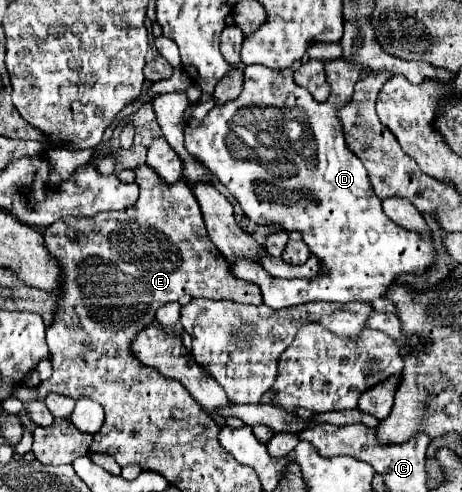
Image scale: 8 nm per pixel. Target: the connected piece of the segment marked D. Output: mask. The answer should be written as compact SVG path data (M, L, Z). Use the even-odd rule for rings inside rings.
M339 58L325 62L325 74L327 82L331 84L331 94L327 102L317 102L293 80L291 68L273 72L261 64L251 64L245 68L245 84L237 100L213 106L201 122L191 120L185 124L187 152L219 178L219 182L237 198L245 216L271 218L273 224L285 228L287 232L301 232L311 254L319 256L327 268L321 278L294 280L271 278L263 268L259 268L259 264L242 258L229 261L233 274L247 282L255 282L261 288L263 304L275 310L307 302L373 302L375 298L385 296L385 292L401 276L423 276L437 260L431 234L405 230L395 226L393 220L385 216L381 200L371 188L363 162L347 148L337 110L351 100L353 86L359 78L369 74L367 68Z

